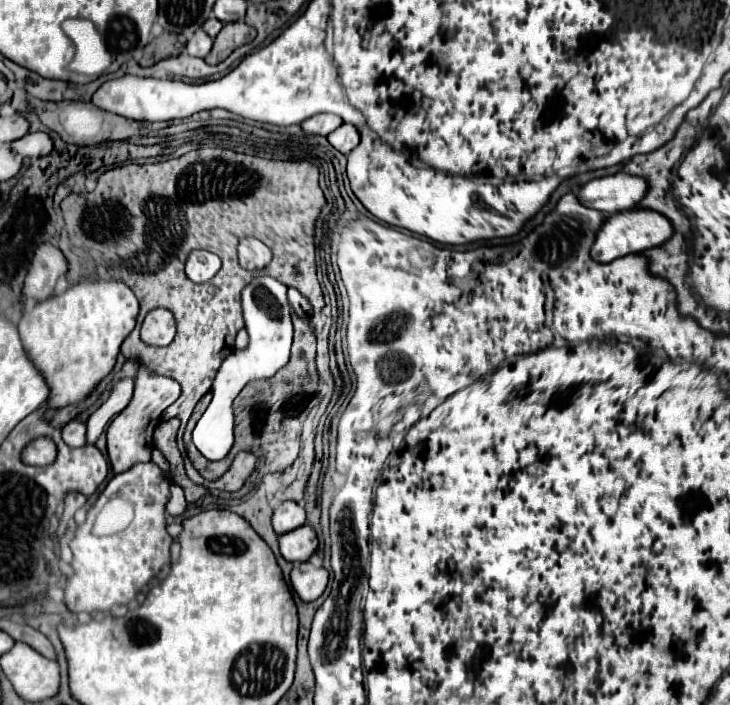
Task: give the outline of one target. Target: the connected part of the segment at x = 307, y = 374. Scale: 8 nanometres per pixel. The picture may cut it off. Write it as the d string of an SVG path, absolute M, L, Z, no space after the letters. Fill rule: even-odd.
M294 316L294 344L292 356L286 368L282 368L274 378L262 382L250 382L234 400L234 452L250 450L260 462L256 466L256 476L282 472L298 458L300 450L300 432L308 416L308 400L312 402L314 384L316 384L316 338L308 320ZM250 398L250 402L246 400ZM248 402L248 404L246 404ZM246 406L246 408L244 408Z

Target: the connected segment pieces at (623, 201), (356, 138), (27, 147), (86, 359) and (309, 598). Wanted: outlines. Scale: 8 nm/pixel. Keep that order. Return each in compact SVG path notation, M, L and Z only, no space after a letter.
M614 174L590 180L578 190L578 200L582 206L602 212L604 216L636 208L646 194L646 184L638 176Z
M342 124L338 130L334 130L334 134L328 136L328 142L340 150L342 154L350 154L358 144L360 144L360 134L356 130L356 126L352 124Z
M36 132L36 134L26 134L20 140L10 142L10 150L14 150L16 158L20 160L28 160L28 158L40 158L46 156L52 150L52 140L48 134L44 132Z
M82 280L66 292L36 302L18 322L22 344L30 360L50 382L48 406L62 408L88 396L94 386L110 374L120 344L134 330L140 304L130 286L122 280Z
M304 562L292 570L290 582L304 602L314 602L326 590L328 574L324 568L314 568L310 562Z

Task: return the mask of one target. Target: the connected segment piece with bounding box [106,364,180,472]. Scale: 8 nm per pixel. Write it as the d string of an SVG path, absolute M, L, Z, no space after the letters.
M140 364L138 376L134 380L134 396L128 406L110 422L106 430L107 457L114 472L124 472L136 462L150 462L152 454L152 432L160 422L162 412L180 396L180 386L166 378L158 376L146 366Z

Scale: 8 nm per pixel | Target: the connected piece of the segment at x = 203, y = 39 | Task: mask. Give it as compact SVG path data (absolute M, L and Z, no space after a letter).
M198 30L198 32L194 34L194 38L192 38L192 40L188 40L186 50L188 50L188 54L190 54L190 56L206 58L206 54L212 50L212 42L214 42L214 40L212 40L206 32Z

